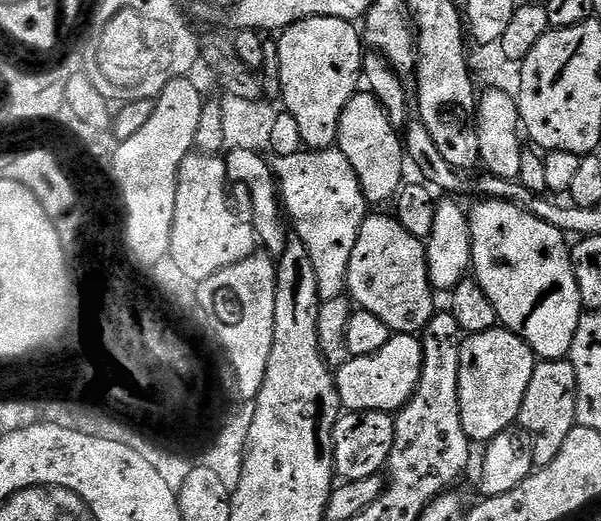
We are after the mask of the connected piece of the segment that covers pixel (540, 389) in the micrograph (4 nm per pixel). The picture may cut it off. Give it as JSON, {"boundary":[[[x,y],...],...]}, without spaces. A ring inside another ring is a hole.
{"boundary":[[[543,360],[532,369],[531,379],[519,404],[517,426],[520,426],[518,429],[528,439],[535,438],[535,447],[532,445],[529,453],[536,467],[549,464],[549,460],[553,460],[560,444],[565,440],[569,429],[569,399],[572,394],[572,370],[566,361]]]}

